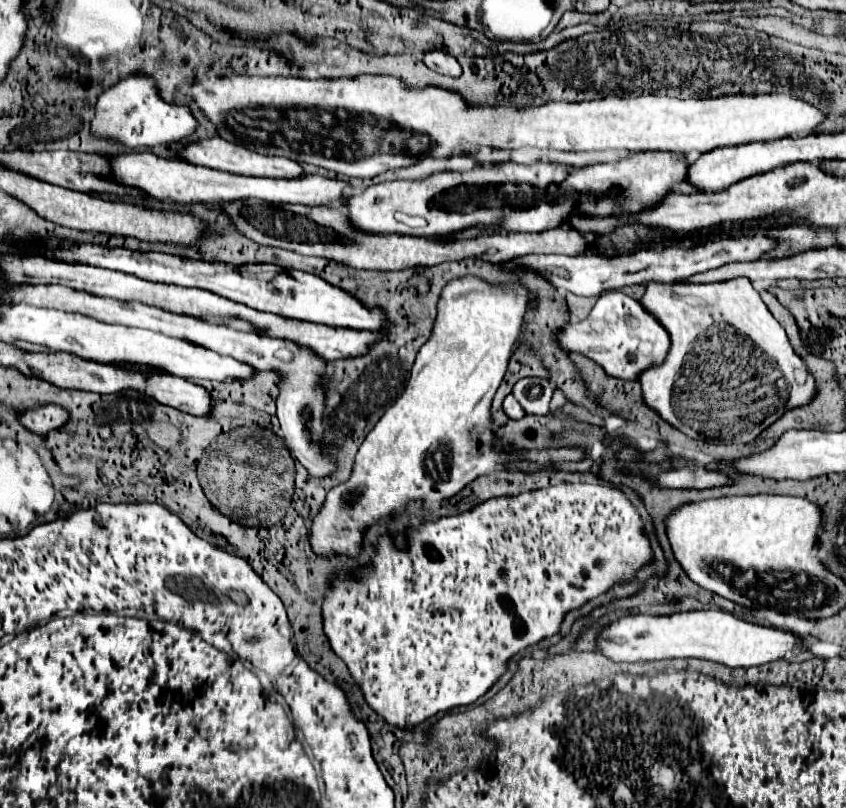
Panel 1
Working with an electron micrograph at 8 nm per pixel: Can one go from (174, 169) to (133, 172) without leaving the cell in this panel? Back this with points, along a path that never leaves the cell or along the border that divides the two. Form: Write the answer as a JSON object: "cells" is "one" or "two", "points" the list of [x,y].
{"cells":"one","points":[[134,171]]}

